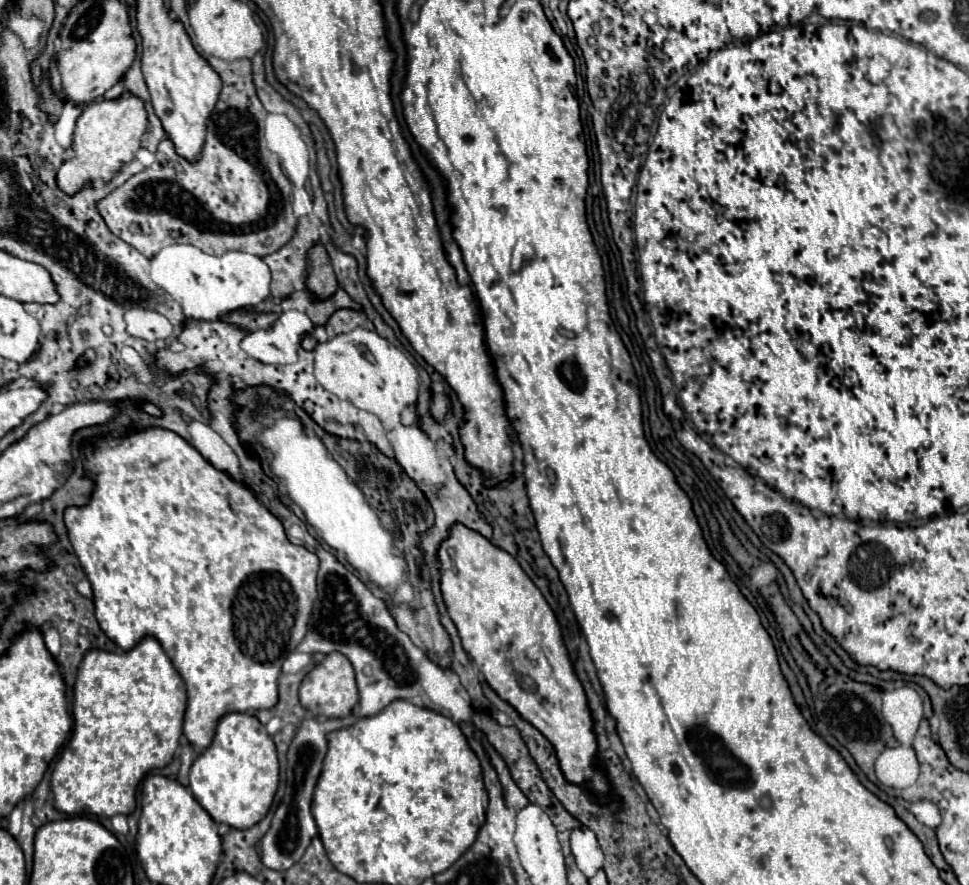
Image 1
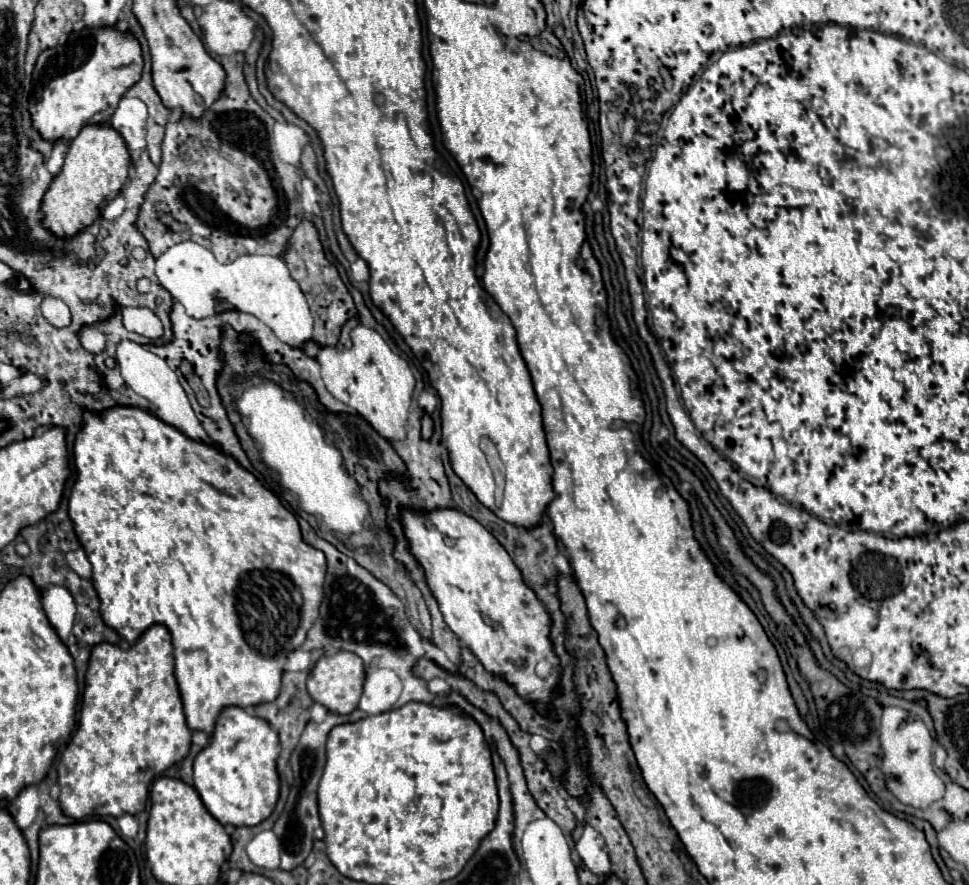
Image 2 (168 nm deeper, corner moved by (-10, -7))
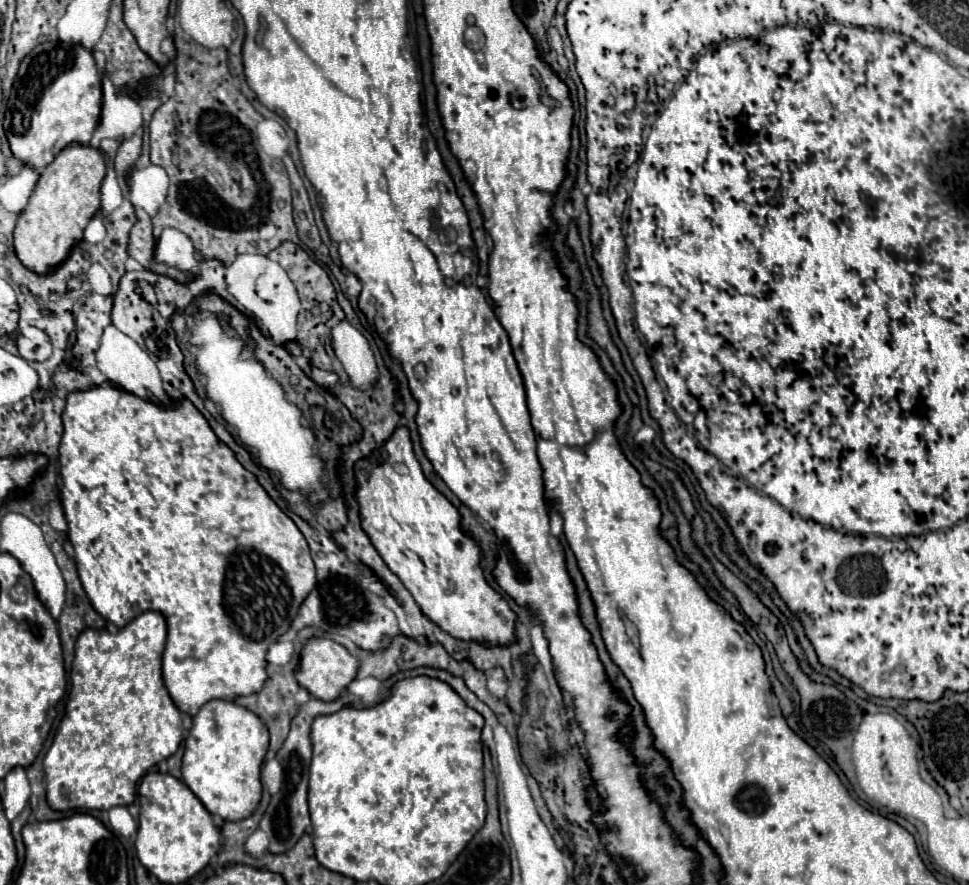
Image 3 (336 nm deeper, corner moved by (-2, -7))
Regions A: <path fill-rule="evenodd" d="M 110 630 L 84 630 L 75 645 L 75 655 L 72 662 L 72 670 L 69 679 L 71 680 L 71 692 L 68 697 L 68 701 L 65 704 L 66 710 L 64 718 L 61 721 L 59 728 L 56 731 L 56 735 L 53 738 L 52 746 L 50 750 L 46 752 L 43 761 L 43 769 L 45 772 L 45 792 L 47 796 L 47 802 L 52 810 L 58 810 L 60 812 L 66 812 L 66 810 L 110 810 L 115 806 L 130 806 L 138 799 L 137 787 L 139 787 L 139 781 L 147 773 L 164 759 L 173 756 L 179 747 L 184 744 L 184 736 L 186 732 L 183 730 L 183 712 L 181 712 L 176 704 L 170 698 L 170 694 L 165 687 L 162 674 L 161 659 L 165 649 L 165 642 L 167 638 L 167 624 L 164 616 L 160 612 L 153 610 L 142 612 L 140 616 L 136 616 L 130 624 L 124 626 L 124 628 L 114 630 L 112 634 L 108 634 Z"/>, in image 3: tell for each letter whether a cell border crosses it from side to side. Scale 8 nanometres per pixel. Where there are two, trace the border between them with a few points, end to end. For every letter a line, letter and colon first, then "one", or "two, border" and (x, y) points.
A: one

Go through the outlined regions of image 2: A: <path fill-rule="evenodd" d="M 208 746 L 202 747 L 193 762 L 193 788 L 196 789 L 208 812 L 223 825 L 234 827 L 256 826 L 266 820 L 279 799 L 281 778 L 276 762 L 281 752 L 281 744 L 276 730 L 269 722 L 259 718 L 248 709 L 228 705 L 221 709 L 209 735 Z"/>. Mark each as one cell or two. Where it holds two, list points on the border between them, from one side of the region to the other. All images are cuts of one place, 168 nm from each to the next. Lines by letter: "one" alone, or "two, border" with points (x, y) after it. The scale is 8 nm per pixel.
A: one

